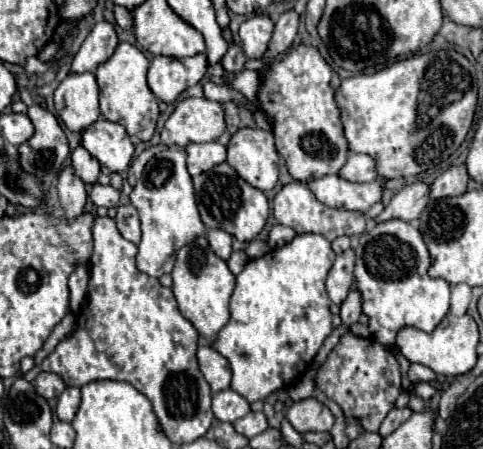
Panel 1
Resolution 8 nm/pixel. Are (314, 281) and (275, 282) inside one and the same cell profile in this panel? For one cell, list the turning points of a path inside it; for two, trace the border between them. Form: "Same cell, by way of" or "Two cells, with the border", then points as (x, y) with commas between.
Same cell, by way of (309, 278), (280, 276)

